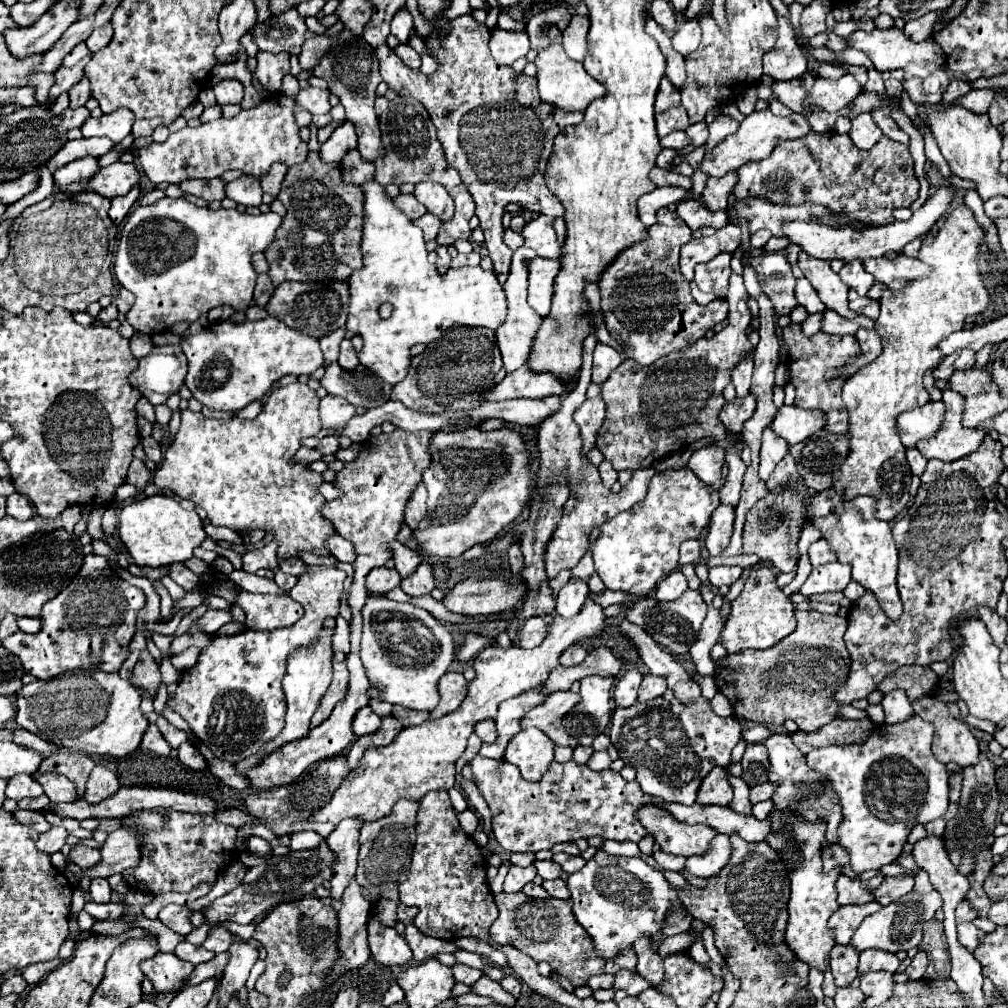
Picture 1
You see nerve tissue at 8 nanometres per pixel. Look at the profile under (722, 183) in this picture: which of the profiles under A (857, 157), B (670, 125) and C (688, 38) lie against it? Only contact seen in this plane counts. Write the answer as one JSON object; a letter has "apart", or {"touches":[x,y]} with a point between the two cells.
{"A":{"touches":[736,182]},"B":"apart","C":"apart"}

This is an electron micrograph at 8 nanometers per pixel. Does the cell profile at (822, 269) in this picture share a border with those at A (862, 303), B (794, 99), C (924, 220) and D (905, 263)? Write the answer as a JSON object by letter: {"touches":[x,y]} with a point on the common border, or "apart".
{"A":{"touches":[847,303]},"B":"apart","C":{"touches":[815,256]},"D":"apart"}

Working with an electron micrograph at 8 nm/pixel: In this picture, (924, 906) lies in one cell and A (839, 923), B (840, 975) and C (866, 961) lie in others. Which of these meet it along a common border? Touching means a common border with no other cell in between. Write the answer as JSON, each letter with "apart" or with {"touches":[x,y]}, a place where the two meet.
{"A":{"touches":[862,922]},"B":{"touches":[854,947]},"C":{"touches":[878,949]}}

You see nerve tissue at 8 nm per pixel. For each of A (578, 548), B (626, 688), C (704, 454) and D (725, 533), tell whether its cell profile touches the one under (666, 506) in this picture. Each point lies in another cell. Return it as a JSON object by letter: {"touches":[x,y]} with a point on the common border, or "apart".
{"A":{"touches":[632,505]},"B":"apart","C":{"touches":[701,480]},"D":{"touches":[712,513]}}

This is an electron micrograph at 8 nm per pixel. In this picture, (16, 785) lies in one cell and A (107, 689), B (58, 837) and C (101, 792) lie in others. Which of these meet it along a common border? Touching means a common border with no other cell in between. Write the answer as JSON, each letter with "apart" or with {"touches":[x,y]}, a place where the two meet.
{"A":"apart","B":"apart","C":"apart"}

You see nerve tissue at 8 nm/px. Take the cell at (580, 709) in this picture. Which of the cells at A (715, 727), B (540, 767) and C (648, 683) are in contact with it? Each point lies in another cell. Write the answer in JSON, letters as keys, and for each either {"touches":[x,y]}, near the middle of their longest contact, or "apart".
{"A":{"touches":[610,719]},"B":"apart","C":"apart"}

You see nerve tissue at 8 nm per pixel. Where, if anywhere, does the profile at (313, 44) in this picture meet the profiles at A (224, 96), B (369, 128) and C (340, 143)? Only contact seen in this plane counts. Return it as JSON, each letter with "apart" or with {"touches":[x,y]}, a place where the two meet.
{"A":"apart","B":{"touches":[324,52]},"C":"apart"}

